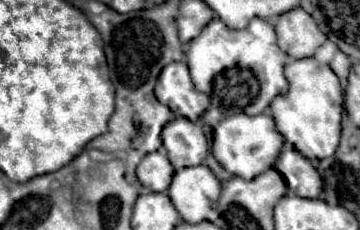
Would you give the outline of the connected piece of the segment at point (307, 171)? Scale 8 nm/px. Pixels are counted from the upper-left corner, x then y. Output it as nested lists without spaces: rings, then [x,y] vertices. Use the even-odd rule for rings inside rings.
[[[283,149],[275,163],[275,169],[285,177],[285,183],[293,195],[315,199],[321,193],[323,179],[299,151]]]

